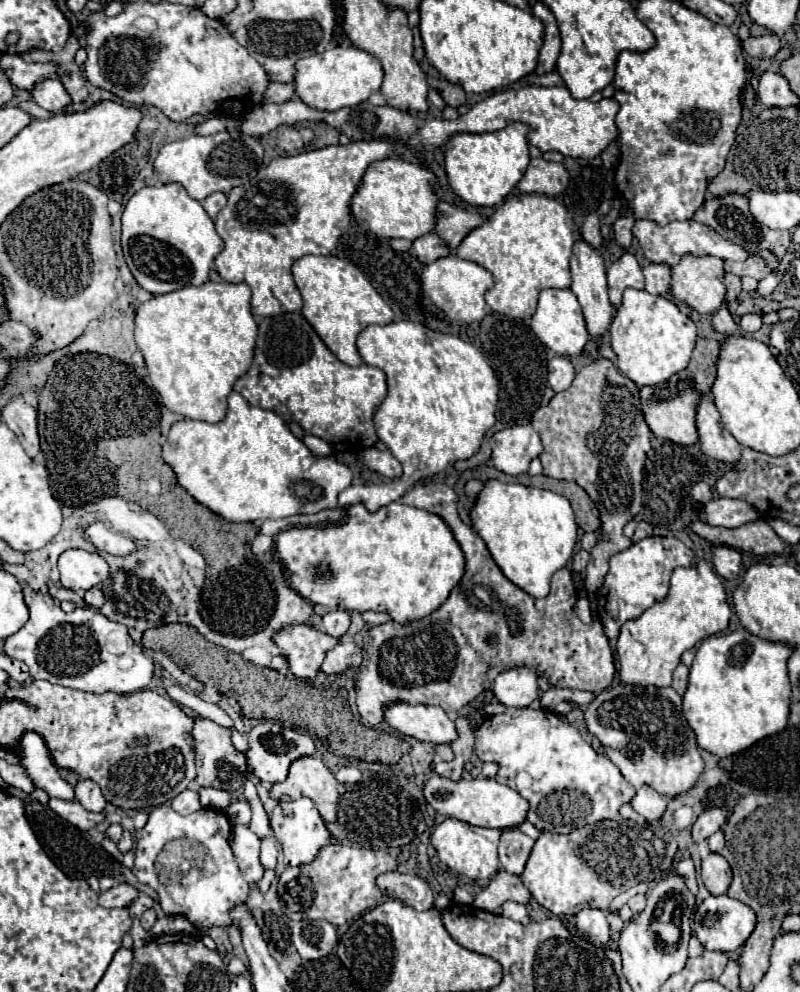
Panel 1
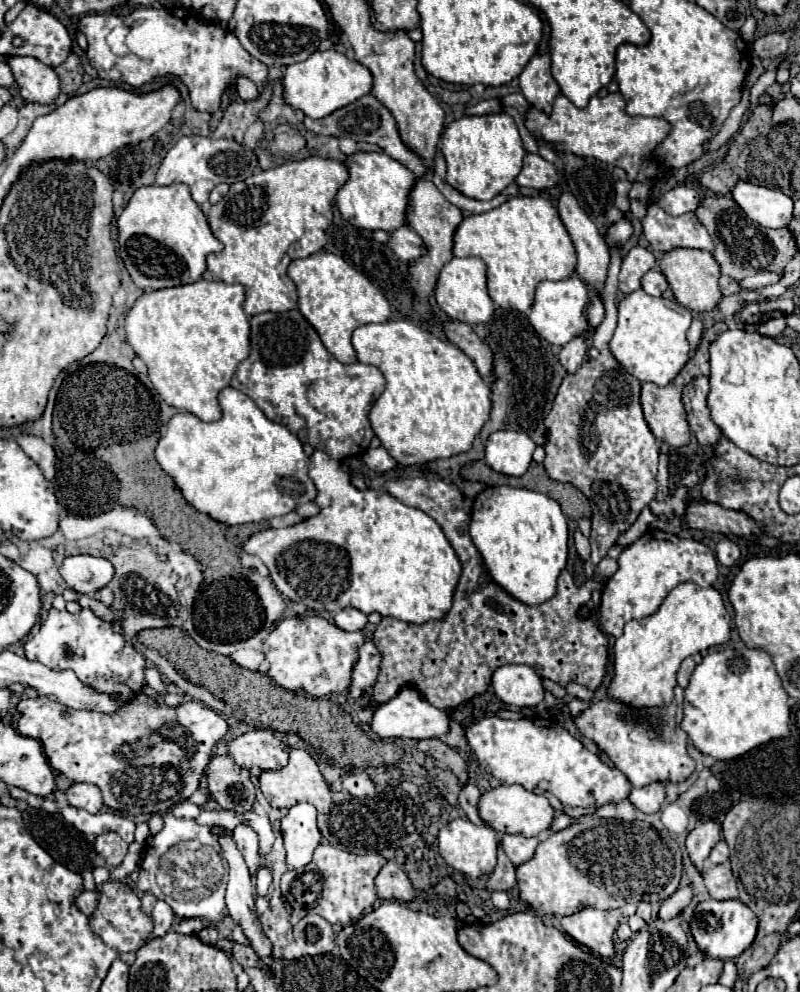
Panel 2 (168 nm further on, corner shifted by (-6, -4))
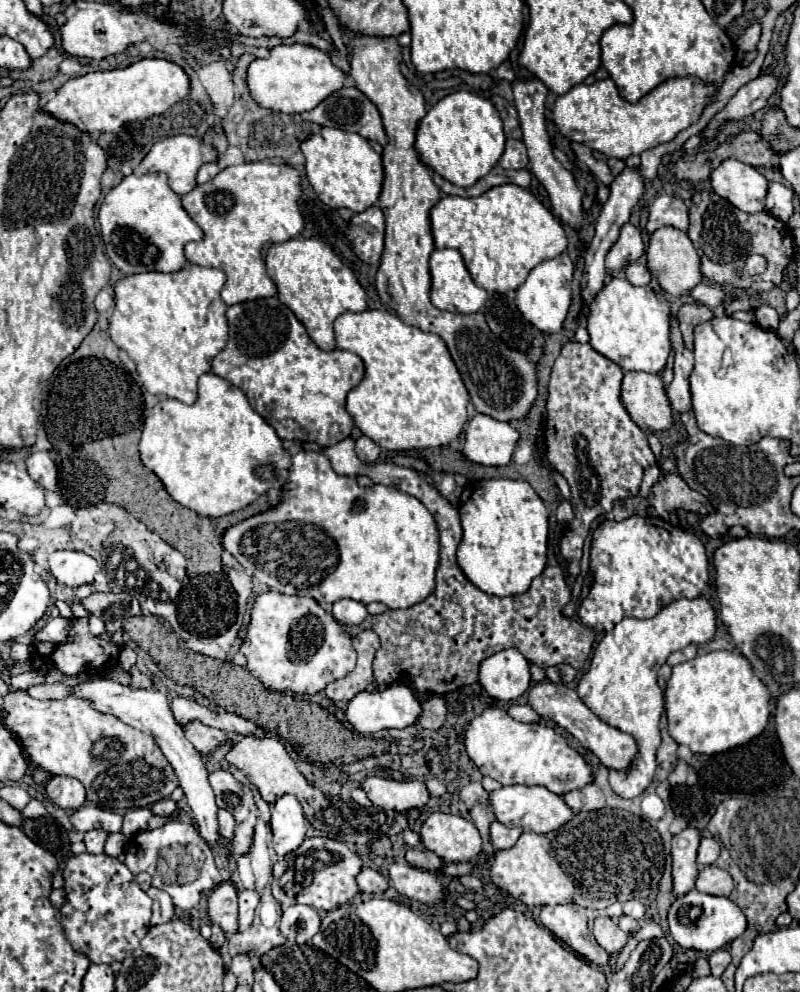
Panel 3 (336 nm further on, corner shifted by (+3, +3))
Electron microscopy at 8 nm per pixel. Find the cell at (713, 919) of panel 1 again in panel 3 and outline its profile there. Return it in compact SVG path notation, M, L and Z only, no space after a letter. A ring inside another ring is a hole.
M692 890L670 906L668 912L668 928L676 944L682 948L692 948L698 952L716 952L720 948L726 948L736 936L740 936L746 930L748 922L744 920L744 912L740 912L740 906L724 896L710 896L702 894L698 890Z

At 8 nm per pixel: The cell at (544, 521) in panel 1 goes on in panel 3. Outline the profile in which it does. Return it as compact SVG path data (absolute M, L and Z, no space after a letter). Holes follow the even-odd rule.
M476 480L464 486L458 510L464 530L458 548L458 564L466 578L486 594L500 598L524 594L530 588L532 580L546 568L548 552L548 510L534 488L524 480Z

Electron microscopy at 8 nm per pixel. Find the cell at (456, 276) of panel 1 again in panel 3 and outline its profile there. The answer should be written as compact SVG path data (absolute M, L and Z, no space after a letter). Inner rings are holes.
M446 248L446 250L434 250L430 256L430 276L432 276L432 304L446 312L458 312L458 314L472 314L478 312L486 302L486 290L478 288L466 270L464 258L458 250Z

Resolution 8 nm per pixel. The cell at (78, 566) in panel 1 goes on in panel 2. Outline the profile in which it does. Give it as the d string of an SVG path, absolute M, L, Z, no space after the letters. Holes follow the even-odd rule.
M73 555L63 559L59 573L65 579L67 587L75 589L77 593L93 595L95 591L103 589L111 581L113 565L101 557Z

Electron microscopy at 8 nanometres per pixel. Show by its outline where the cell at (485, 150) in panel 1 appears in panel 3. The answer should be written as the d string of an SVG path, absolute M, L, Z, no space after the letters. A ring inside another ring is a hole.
M464 90L454 92L432 106L420 120L416 134L416 148L422 156L422 162L434 168L444 180L462 188L468 188L476 184L476 180L488 176L504 154L504 146L504 126L496 106L486 98Z

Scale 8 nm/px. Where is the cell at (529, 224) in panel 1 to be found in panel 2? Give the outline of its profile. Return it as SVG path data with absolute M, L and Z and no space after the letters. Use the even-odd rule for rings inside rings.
M547 195L511 197L501 207L487 213L473 213L463 217L453 235L455 257L479 257L487 265L487 289L489 297L503 309L529 311L533 305L533 291L541 279L567 279L575 273L575 247L565 225L559 219L555 205Z

